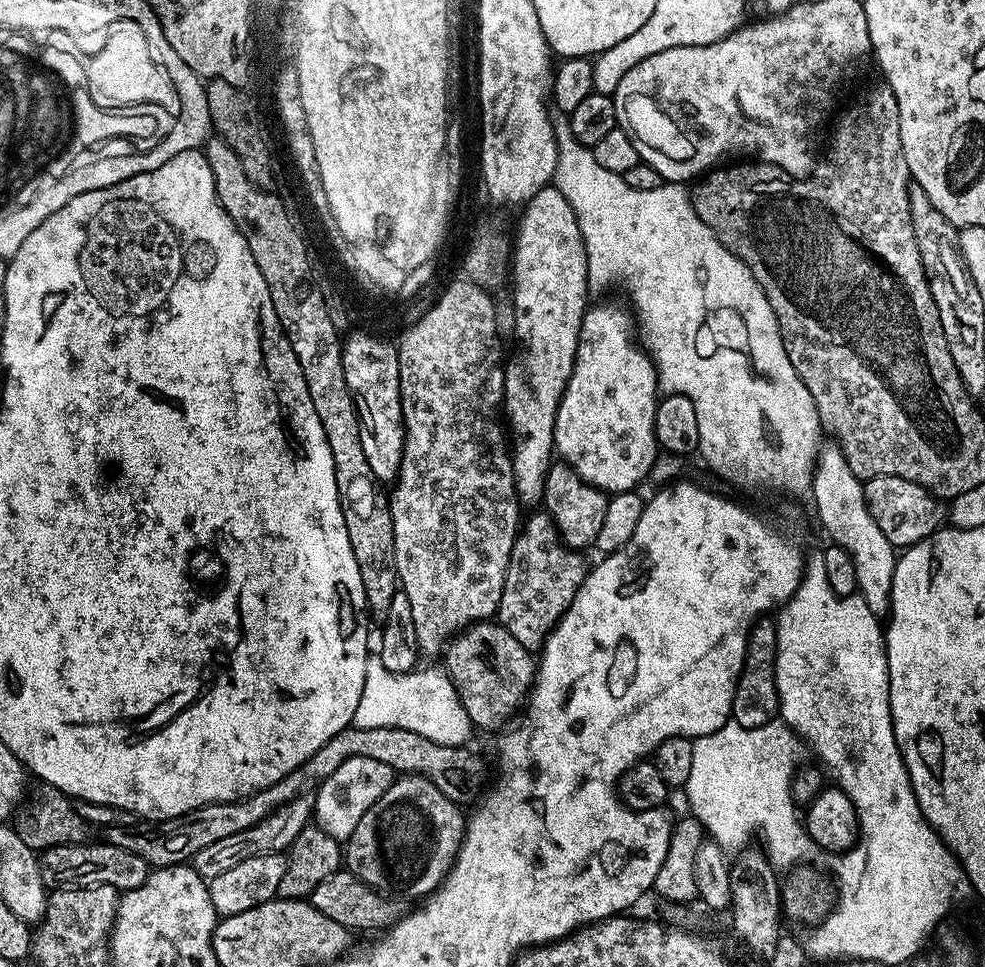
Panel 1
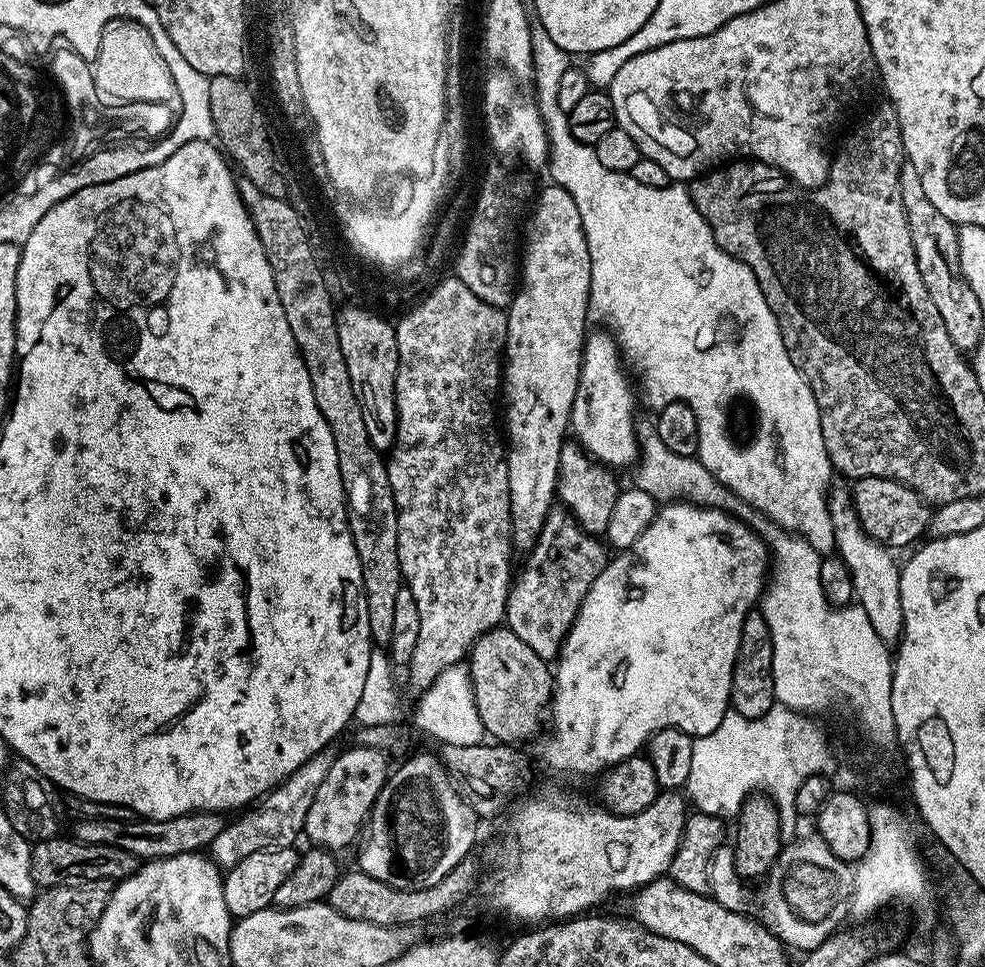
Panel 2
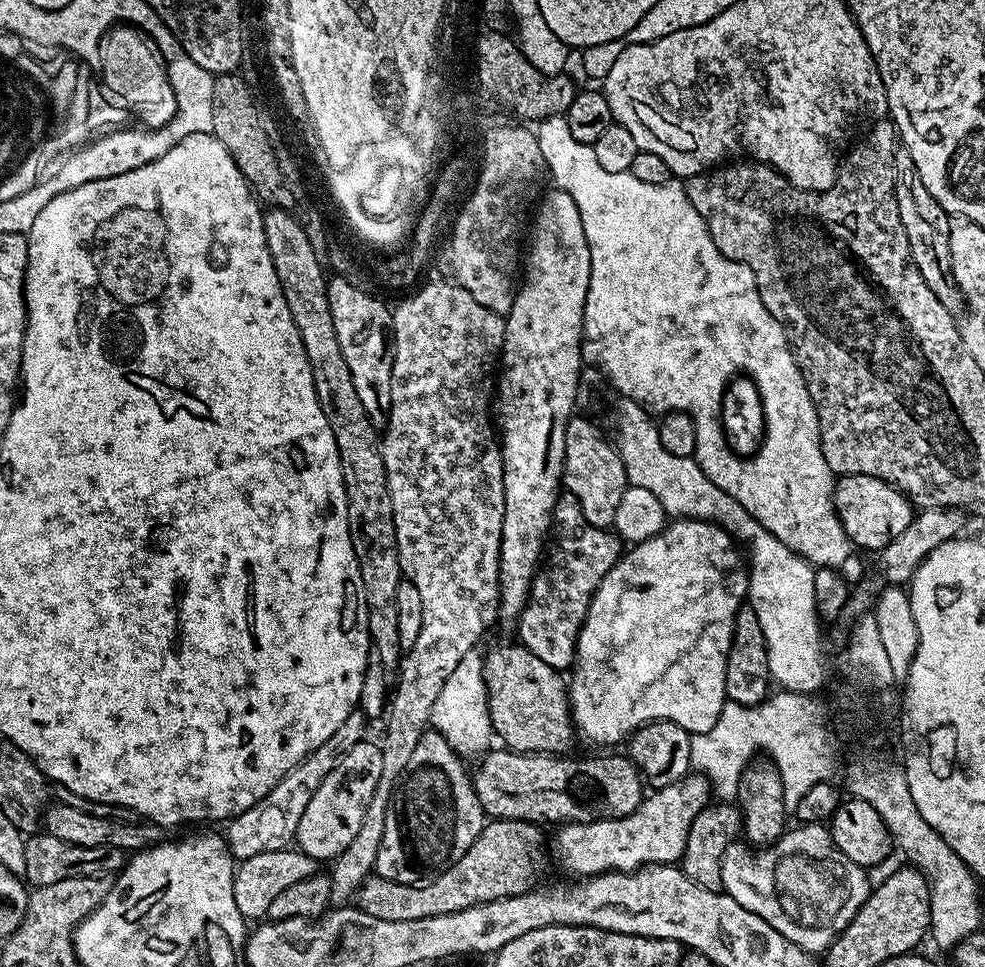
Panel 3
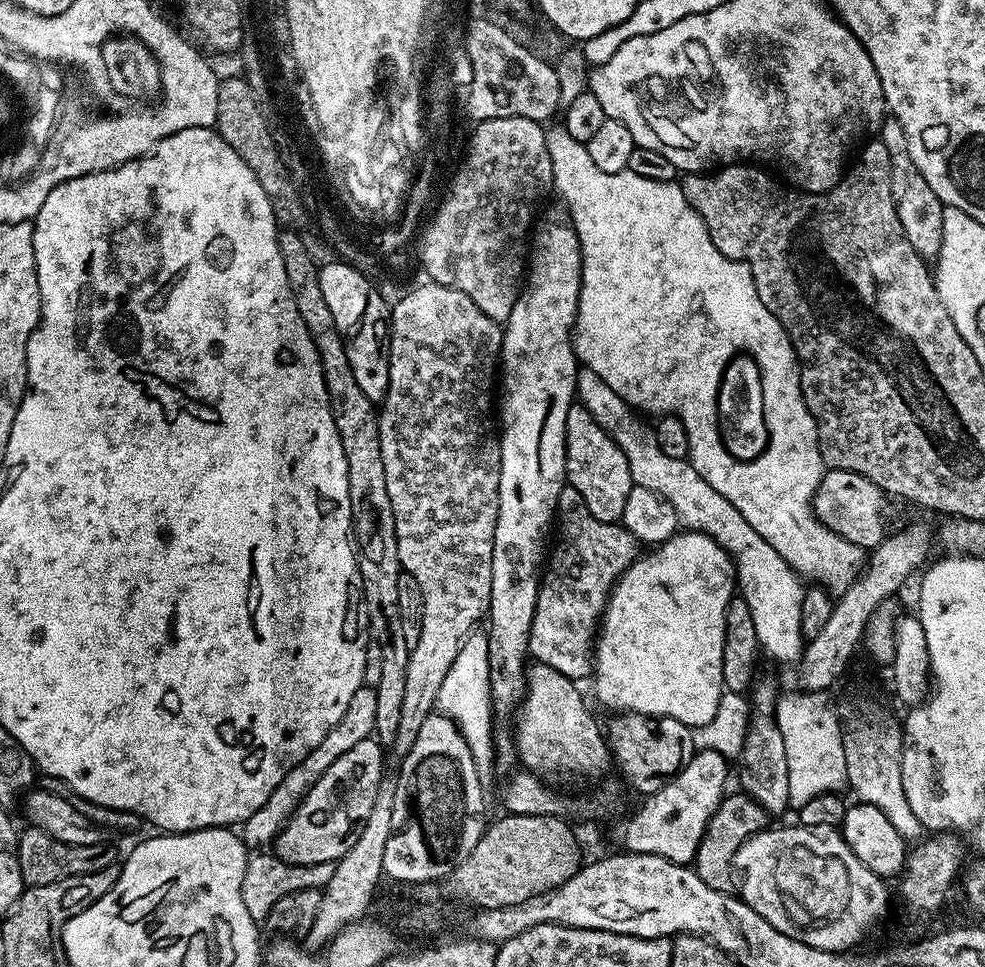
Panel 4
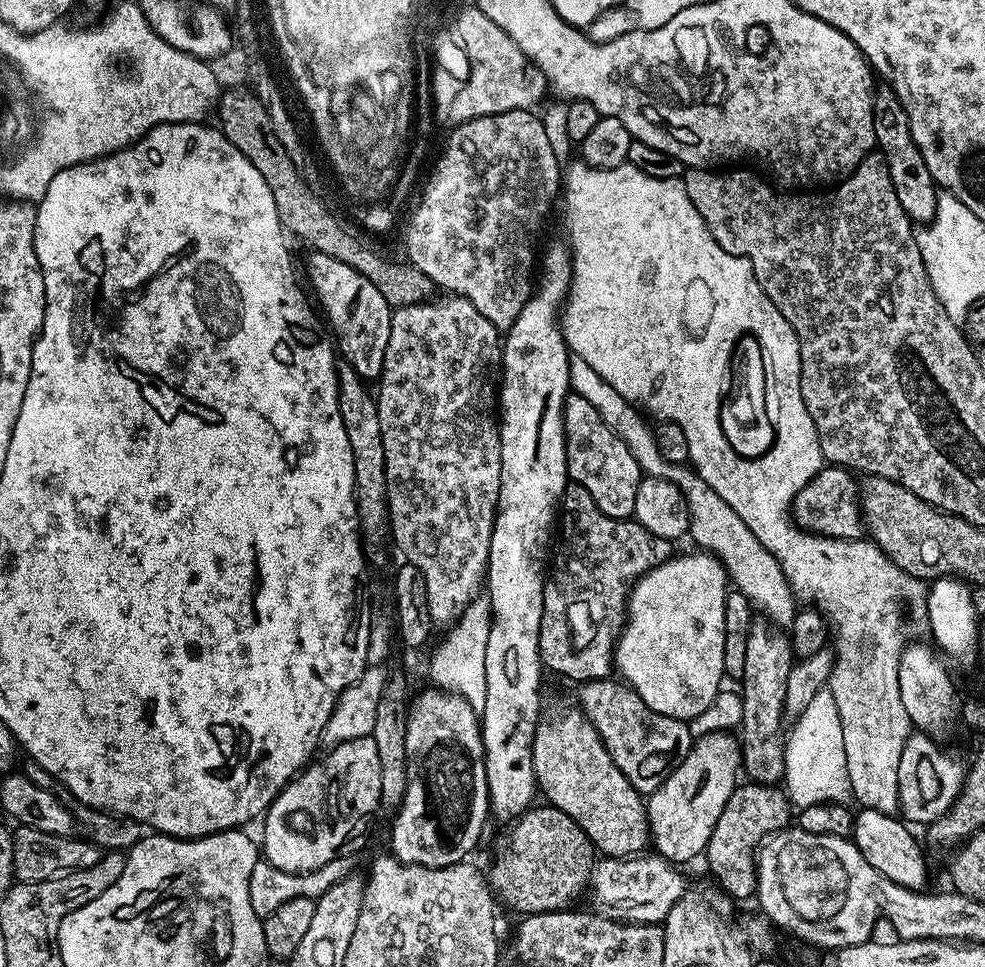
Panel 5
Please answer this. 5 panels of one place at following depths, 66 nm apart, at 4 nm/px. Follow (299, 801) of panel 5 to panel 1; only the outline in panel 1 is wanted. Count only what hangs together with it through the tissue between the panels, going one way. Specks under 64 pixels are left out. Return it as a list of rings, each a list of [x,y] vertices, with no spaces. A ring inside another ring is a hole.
[[[346,758],[330,778],[320,781],[314,792],[314,824],[326,830],[330,838],[344,842],[358,826],[362,814],[386,794],[392,784],[394,773],[386,762],[374,762],[374,758]]]

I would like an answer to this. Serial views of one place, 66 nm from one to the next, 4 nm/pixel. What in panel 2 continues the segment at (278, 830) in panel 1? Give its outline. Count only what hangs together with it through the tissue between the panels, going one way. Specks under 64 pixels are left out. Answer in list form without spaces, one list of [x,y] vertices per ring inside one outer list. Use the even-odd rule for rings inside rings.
[[[321,750],[320,753],[317,754],[317,756],[311,756],[310,759],[308,759],[308,761],[305,762],[301,768],[291,772],[288,775],[288,777],[284,779],[284,781],[277,785],[276,788],[272,789],[272,791],[269,792],[267,796],[263,797],[263,799],[261,799],[259,803],[255,805],[255,808],[257,807],[256,812],[249,811],[247,814],[244,814],[244,815],[249,814],[249,816],[244,816],[241,818],[241,820],[234,821],[233,824],[232,821],[225,823],[224,829],[222,830],[222,834],[218,834],[218,838],[214,838],[214,842],[212,843],[210,849],[211,859],[215,860],[217,865],[219,865],[221,869],[227,870],[233,868],[233,866],[238,862],[242,862],[242,858],[247,858],[247,856],[250,854],[258,854],[258,850],[270,850],[271,848],[293,847],[293,845],[297,843],[295,840],[298,838],[301,839],[304,830],[304,823],[306,822],[306,814],[310,814],[310,805],[314,803],[314,794],[318,794],[318,786],[322,786],[322,782],[326,782],[326,774],[330,774],[330,766],[332,765],[333,759],[334,759],[333,753],[330,754],[328,753],[328,750]]]

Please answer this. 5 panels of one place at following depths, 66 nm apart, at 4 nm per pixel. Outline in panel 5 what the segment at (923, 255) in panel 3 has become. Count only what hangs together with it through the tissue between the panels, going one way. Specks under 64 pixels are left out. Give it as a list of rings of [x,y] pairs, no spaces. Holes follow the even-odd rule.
[[[887,86],[877,87],[873,91],[872,109],[876,148],[884,156],[884,164],[890,170],[894,194],[898,194],[898,202],[902,202],[902,210],[906,210],[909,220],[920,226],[927,225],[936,213],[938,185],[926,166],[926,158],[922,158],[922,150],[918,150],[910,134],[910,118],[906,118],[906,110],[902,110],[902,102],[898,102],[894,90]]]

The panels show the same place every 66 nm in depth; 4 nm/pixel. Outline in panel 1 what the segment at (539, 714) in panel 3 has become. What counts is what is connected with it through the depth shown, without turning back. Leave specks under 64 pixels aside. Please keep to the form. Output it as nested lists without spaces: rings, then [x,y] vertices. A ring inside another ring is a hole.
[[[481,622],[472,625],[471,628],[453,636],[442,653],[442,667],[452,679],[452,685],[456,688],[462,706],[470,722],[477,729],[496,727],[499,729],[501,727],[499,724],[507,716],[517,715],[518,709],[529,699],[532,682],[536,678],[536,665],[533,653],[524,648],[522,642],[518,642],[518,638],[514,638],[514,634],[510,634],[510,630],[503,628],[499,622]]]

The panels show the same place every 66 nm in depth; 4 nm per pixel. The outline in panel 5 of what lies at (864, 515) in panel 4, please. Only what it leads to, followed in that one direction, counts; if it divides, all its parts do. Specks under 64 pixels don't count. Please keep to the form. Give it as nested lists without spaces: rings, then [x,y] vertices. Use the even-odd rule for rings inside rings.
[[[824,466],[802,486],[792,501],[791,513],[799,528],[805,528],[816,536],[829,536],[835,540],[858,540],[865,535],[864,513],[860,510],[858,484],[849,469]]]

